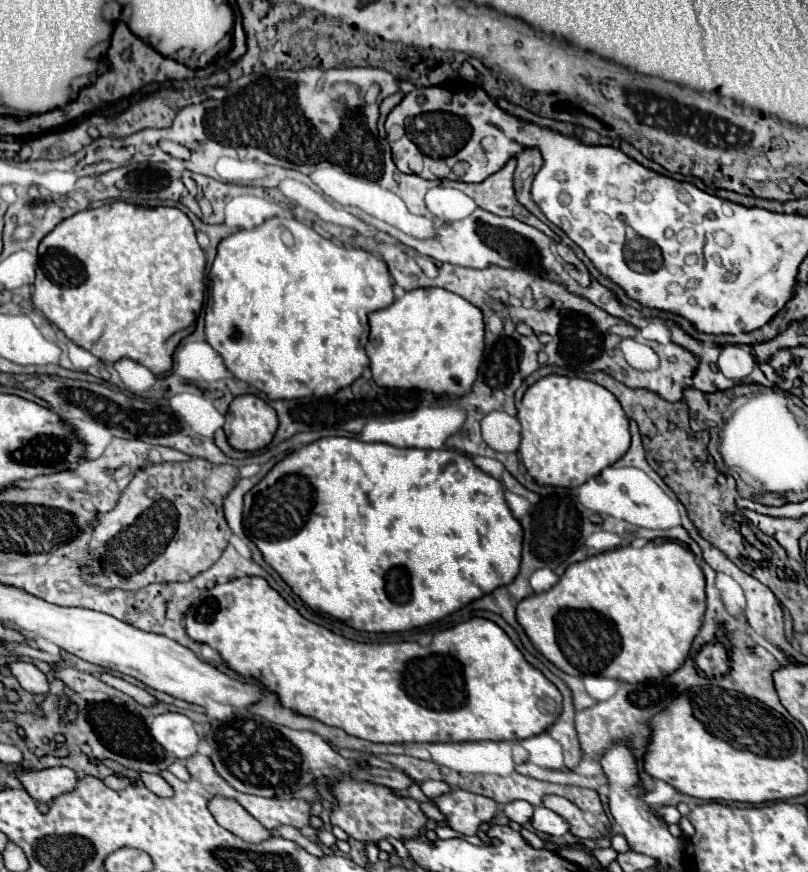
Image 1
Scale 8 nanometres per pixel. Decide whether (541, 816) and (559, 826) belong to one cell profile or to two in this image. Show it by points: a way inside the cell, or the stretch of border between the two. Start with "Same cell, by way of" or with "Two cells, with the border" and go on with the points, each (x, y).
Same cell, by way of (552, 829)

